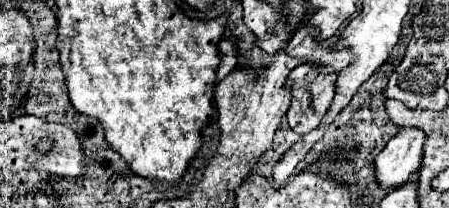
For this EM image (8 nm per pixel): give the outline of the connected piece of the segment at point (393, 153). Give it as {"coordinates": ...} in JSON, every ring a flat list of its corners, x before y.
{"coordinates":[[400,128,400,132,374,158,374,180,380,190,400,188,412,180,422,162,424,132,416,128]]}

